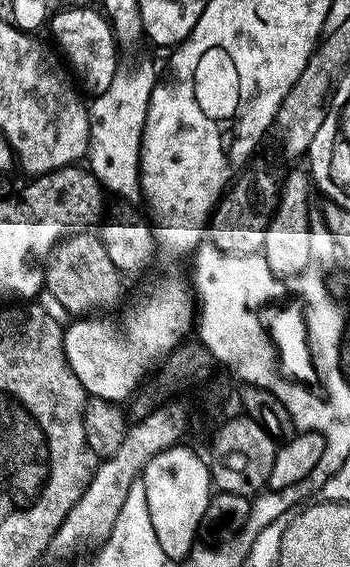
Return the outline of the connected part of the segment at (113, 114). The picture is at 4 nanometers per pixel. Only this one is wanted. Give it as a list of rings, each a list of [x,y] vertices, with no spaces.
[[[144,60],[134,70],[119,67],[104,94],[93,97],[87,107],[89,114],[89,150],[86,162],[103,187],[120,195],[123,201],[137,203],[141,199],[139,154],[142,149],[143,126],[148,102],[158,81],[153,64]]]

